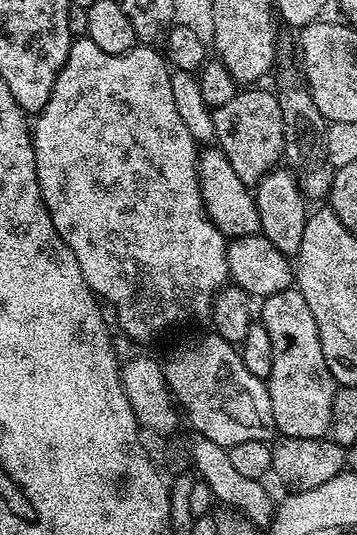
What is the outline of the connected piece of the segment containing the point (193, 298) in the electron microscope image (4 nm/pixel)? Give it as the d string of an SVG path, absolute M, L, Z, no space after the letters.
M76 36L71 42L71 50L65 59L65 63L61 67L61 71L57 75L57 81L53 83L53 91L49 95L49 101L45 103L45 107L34 118L33 128L31 129L31 142L35 148L35 166L37 167L37 183L41 187L41 195L45 207L49 211L49 219L53 219L53 227L57 227L57 235L61 235L61 239L65 239L65 243L69 247L69 251L73 251L73 255L77 259L77 263L81 267L81 275L85 275L85 283L89 283L89 287L94 291L100 302L111 304L111 309L115 312L115 317L119 320L119 325L123 328L123 333L127 337L132 337L135 341L151 341L154 337L162 335L166 329L171 329L174 325L183 325L186 321L191 321L194 317L206 318L211 312L211 302L214 301L216 293L228 284L229 274L227 272L227 247L228 238L225 237L221 230L211 222L207 217L206 207L203 205L203 193L200 185L199 164L200 150L197 148L197 142L193 139L193 135L189 135L189 130L185 127L185 122L181 119L181 114L177 111L177 103L173 103L173 87L171 86L172 70L169 68L169 62L162 52L159 53L158 48L152 47L147 43L136 44L135 48L122 53L121 55L109 55L109 51L101 51L101 47L97 47L97 43L93 43L86 36Z

